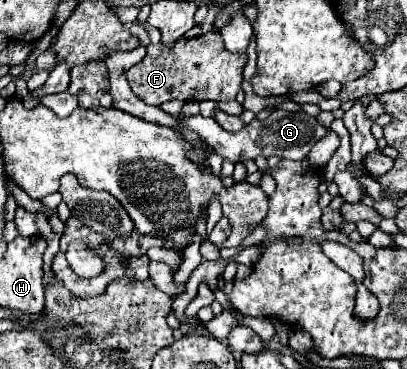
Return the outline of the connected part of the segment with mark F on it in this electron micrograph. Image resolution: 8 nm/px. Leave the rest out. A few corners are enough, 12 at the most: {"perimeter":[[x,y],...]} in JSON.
{"perimeter":[[220,32],[147,47],[126,72],[150,106],[232,102],[246,54]]}

